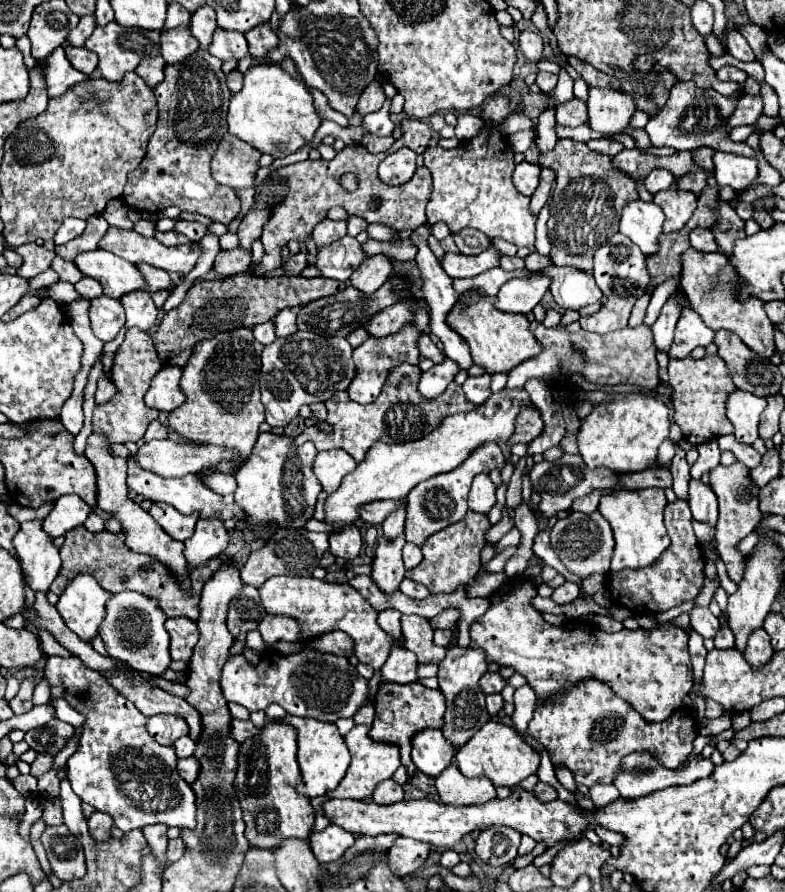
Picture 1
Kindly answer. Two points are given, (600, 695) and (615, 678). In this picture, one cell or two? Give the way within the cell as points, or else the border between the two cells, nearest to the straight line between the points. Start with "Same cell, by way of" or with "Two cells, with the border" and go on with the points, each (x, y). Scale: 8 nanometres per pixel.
Two cells, with the border (561, 696), (569, 687), (575, 686), (578, 682), (592, 679), (603, 683), (603, 685), (608, 685), (619, 699), (623, 698), (636, 712), (639, 712)

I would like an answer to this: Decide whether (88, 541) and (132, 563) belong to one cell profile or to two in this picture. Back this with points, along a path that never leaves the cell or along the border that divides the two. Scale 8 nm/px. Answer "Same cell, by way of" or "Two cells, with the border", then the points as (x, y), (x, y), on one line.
Same cell, by way of (94, 551)

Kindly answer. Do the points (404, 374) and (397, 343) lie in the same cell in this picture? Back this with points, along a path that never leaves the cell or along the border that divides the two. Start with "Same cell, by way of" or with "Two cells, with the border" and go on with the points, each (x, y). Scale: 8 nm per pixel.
Two cells, with the border (347, 390), (352, 400), (360, 404), (371, 404), (380, 395), (382, 386), (391, 369), (404, 362), (418, 365)

